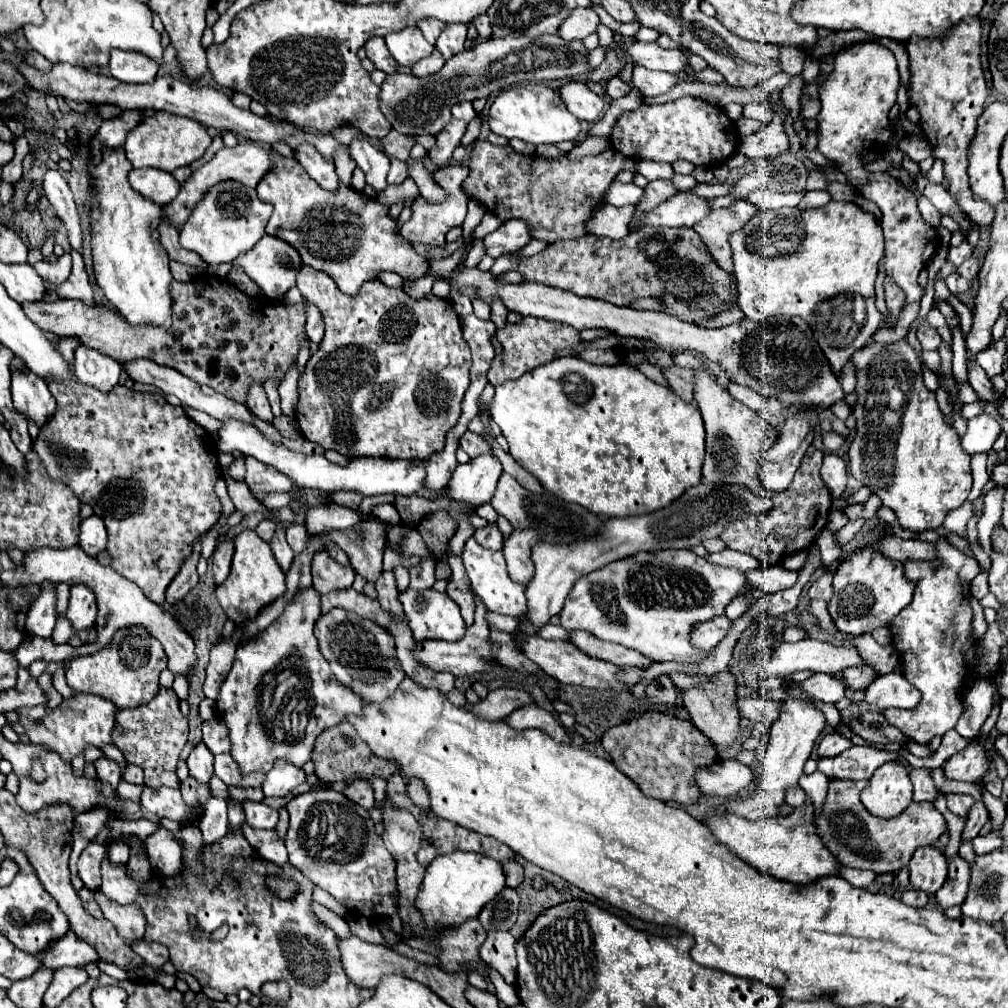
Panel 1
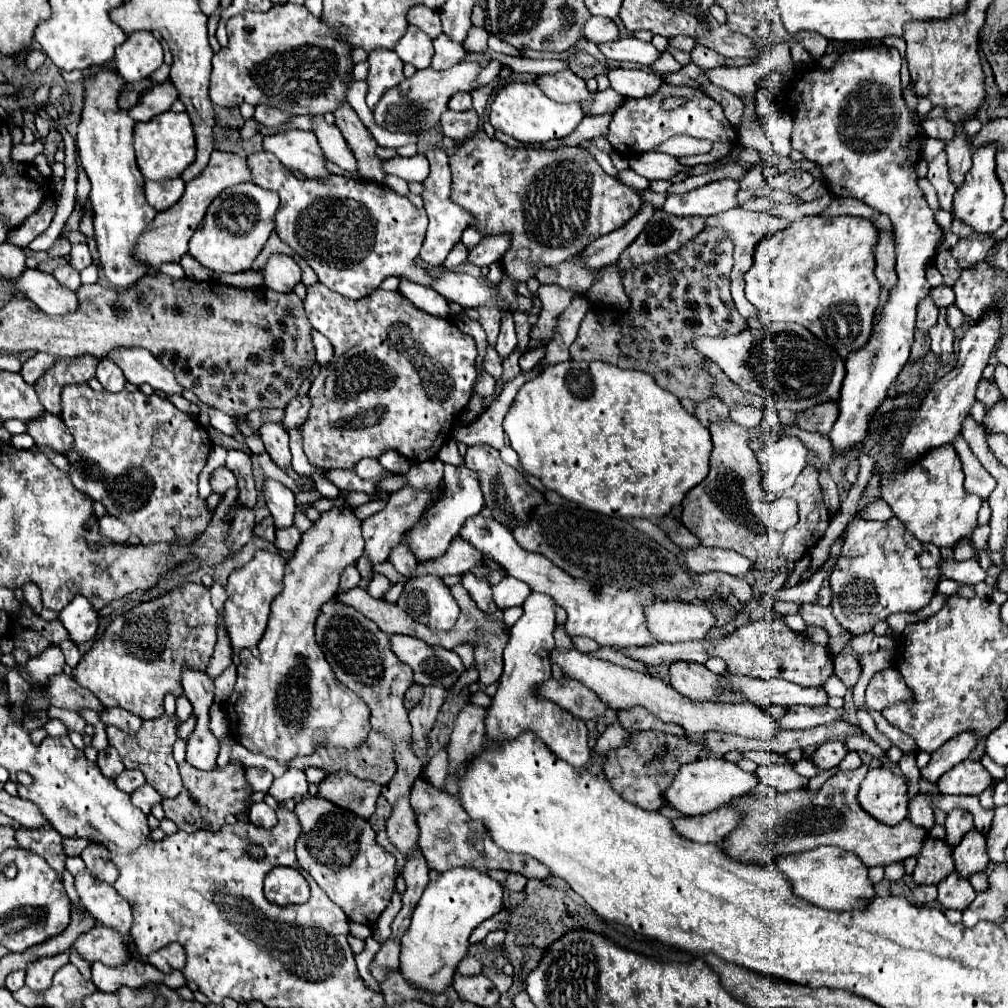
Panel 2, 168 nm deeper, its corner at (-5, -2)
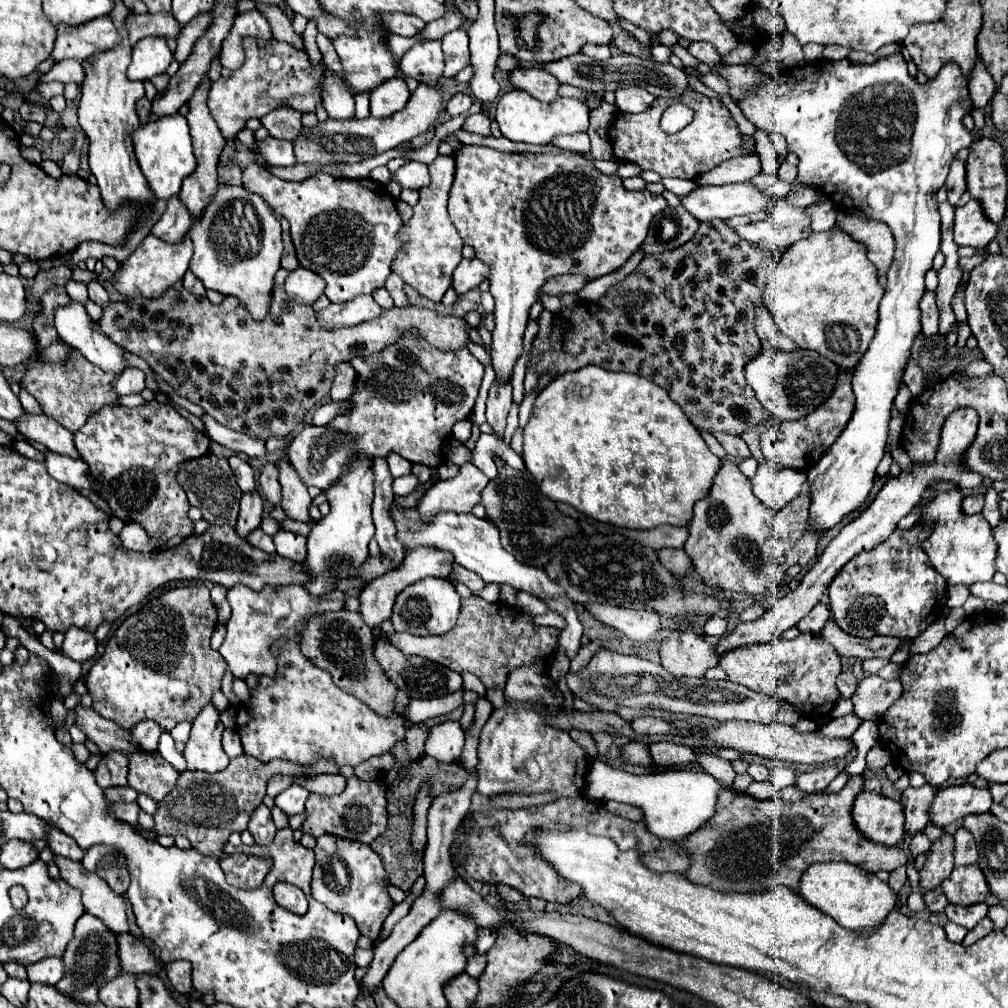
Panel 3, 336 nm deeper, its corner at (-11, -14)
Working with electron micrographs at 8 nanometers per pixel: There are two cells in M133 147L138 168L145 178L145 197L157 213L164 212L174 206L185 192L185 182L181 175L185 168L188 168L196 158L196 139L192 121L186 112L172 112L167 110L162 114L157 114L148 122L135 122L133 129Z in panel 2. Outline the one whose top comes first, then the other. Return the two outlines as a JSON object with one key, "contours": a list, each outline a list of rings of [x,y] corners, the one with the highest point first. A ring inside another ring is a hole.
{"contours":[[[[167,110],[162,114],[157,114],[148,122],[135,122],[133,129],[133,147],[135,150],[135,157],[137,160],[138,168],[145,180],[150,181],[164,181],[179,178],[196,158],[196,139],[192,121],[186,112],[172,112]]],[[[181,177],[173,180],[145,180],[145,197],[157,213],[164,212],[174,206],[185,192],[185,182]]]]}

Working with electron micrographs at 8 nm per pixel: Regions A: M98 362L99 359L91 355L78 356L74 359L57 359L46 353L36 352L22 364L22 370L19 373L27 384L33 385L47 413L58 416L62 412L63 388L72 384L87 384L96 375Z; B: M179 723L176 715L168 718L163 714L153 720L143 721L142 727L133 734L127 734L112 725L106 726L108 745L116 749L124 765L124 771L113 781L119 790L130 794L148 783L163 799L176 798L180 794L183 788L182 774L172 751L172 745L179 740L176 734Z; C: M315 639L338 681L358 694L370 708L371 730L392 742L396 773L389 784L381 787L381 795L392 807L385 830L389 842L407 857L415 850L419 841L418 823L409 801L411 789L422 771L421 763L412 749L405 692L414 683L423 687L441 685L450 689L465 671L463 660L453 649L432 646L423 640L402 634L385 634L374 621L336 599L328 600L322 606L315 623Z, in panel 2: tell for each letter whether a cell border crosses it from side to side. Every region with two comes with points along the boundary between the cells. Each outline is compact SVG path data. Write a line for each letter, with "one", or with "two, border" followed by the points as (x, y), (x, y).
A: two, border (57, 360), (41, 373), (34, 384)
B: two, border (124, 769), (137, 769), (147, 782)
C: two, border (389, 635), (390, 649), (411, 670), (412, 678), (415, 682)

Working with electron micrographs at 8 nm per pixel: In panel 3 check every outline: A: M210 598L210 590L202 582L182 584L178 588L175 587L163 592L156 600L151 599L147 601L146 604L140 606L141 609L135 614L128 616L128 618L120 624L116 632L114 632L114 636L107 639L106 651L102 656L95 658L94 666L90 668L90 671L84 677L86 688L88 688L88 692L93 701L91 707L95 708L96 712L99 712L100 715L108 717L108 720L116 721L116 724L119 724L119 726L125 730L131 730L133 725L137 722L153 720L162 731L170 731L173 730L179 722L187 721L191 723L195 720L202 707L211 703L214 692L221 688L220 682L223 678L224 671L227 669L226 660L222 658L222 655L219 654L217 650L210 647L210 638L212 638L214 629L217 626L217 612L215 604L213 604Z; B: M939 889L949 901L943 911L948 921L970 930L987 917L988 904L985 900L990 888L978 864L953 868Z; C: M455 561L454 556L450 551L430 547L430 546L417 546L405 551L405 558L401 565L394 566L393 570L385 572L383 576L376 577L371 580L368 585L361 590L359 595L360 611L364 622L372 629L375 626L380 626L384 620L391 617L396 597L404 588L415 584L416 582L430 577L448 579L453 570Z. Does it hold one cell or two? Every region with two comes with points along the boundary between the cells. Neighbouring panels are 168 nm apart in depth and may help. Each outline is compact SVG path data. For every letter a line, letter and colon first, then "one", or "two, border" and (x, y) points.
A: one
B: two, border (984, 902), (980, 901), (969, 905), (949, 903)
C: one

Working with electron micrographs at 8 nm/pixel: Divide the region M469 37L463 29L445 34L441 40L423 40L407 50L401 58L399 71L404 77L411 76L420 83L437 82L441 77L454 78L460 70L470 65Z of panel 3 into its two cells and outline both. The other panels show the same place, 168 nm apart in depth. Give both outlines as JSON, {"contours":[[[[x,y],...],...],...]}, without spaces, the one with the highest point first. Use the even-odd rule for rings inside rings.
{"contours":[[[[456,29],[441,38],[445,67],[443,77],[454,78],[470,65],[469,37],[463,29]]],[[[423,40],[407,50],[401,58],[399,71],[420,83],[437,82],[443,77],[445,60],[441,40]]]]}

